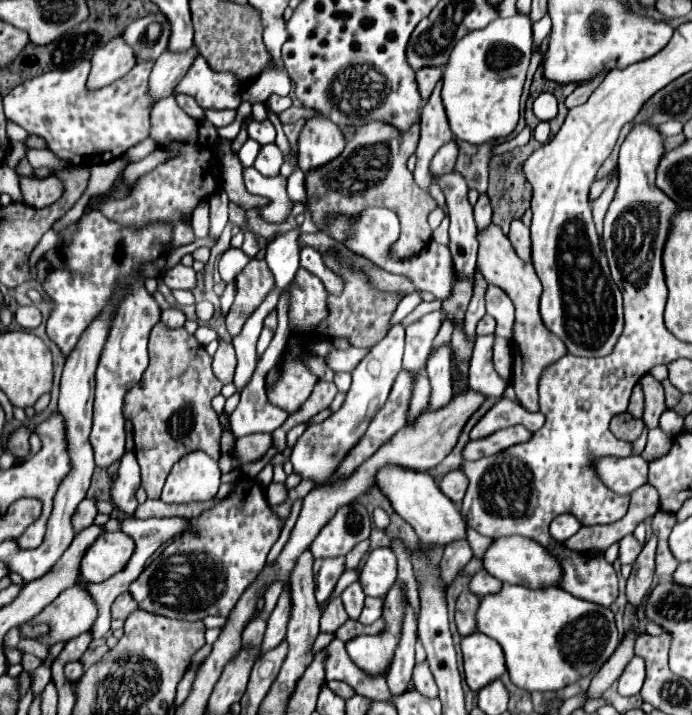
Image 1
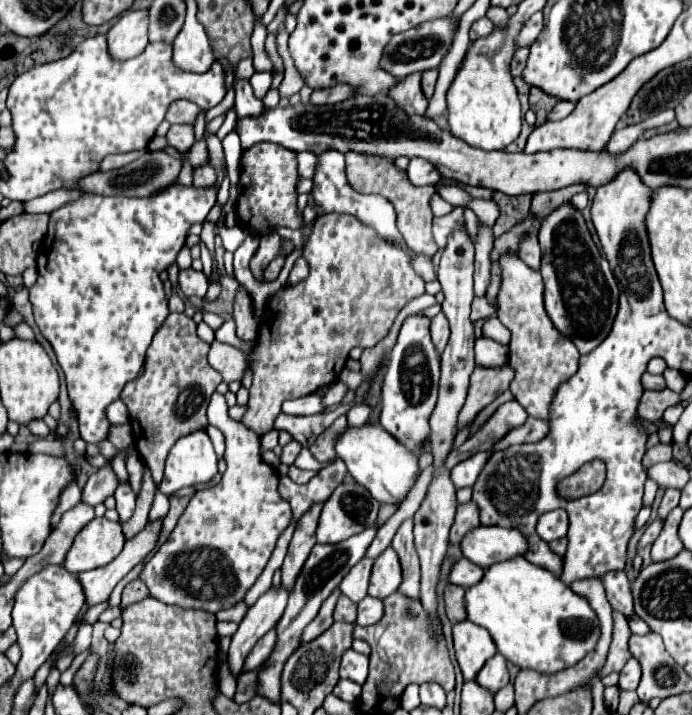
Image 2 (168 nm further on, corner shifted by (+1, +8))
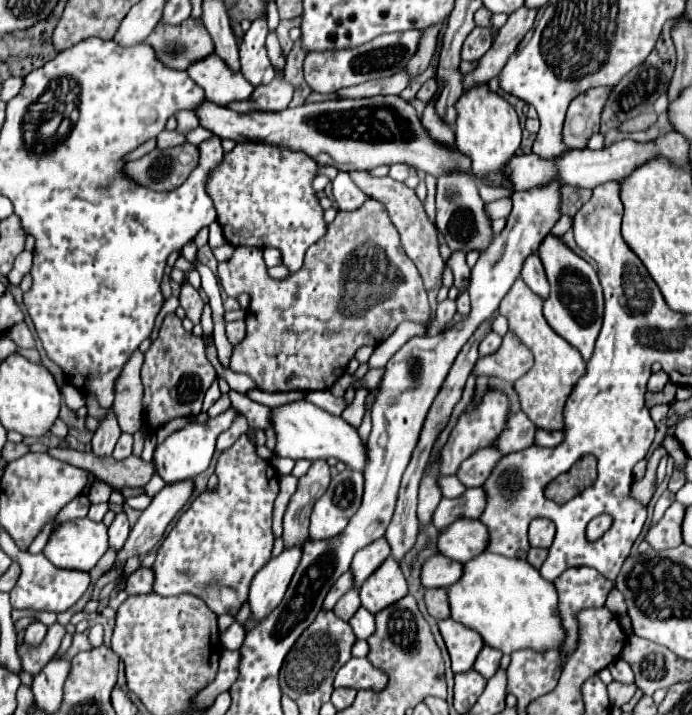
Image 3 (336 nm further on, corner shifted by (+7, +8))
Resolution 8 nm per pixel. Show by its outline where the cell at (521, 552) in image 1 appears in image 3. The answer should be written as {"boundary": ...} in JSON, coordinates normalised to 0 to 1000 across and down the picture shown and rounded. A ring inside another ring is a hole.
{"boundary":[[[660,726],[660,731],[652,731],[649,737],[634,743],[632,768],[637,776],[672,787],[686,776],[698,773],[701,754],[704,754],[704,743],[695,729]]]}

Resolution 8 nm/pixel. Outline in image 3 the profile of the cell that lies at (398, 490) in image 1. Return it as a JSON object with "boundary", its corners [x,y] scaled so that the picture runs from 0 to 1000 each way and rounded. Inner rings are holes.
{"boundary":[[[429,558],[421,564],[412,564],[406,569],[392,572],[392,597],[400,608],[397,636],[400,639],[418,639],[418,642],[475,642],[487,639],[501,653],[513,659],[525,659],[527,653],[527,620],[519,614],[516,600],[504,597],[493,583],[484,583],[473,578],[470,572],[441,561]]]}

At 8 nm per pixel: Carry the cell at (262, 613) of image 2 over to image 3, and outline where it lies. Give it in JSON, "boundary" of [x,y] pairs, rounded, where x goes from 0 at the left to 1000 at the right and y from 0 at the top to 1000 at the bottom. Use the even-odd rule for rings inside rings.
{"boundary":[[[435,762],[412,765],[406,776],[392,779],[368,804],[360,827],[360,846],[366,855],[363,869],[354,874],[357,880],[368,877],[400,843],[406,843],[423,801],[435,785]]]}

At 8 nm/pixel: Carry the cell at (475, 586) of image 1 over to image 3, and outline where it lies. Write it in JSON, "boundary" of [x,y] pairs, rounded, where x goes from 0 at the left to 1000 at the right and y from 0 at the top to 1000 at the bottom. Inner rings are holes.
{"boundary":[[[634,773],[620,779],[608,793],[608,818],[614,824],[623,824],[623,821],[646,824],[663,807],[666,807],[666,787],[655,782],[643,782]]]}

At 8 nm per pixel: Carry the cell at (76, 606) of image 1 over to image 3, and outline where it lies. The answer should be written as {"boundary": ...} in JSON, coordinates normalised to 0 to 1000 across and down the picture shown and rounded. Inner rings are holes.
{"boundary":[[[259,673],[238,678],[218,701],[218,706],[204,717],[201,729],[186,745],[181,765],[169,773],[169,790],[192,776],[212,776],[233,757],[238,737],[253,726],[253,720],[264,712],[264,706],[276,698],[282,684],[282,673]]]}

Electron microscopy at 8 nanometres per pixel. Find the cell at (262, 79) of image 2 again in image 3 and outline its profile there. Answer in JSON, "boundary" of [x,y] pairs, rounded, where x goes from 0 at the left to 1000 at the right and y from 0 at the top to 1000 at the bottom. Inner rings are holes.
{"boundary":[[[377,24],[363,32],[363,41],[354,46],[354,55],[345,66],[348,99],[366,122],[371,122],[374,116],[389,116],[389,110],[395,110],[395,94],[383,69],[386,46],[386,29]]]}

